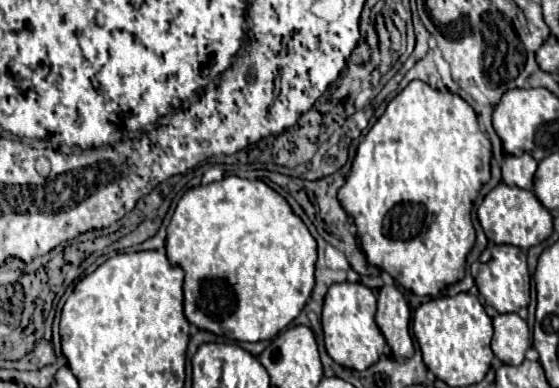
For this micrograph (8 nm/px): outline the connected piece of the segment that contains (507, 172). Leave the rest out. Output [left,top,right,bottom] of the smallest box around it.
[501,154,537,190]

